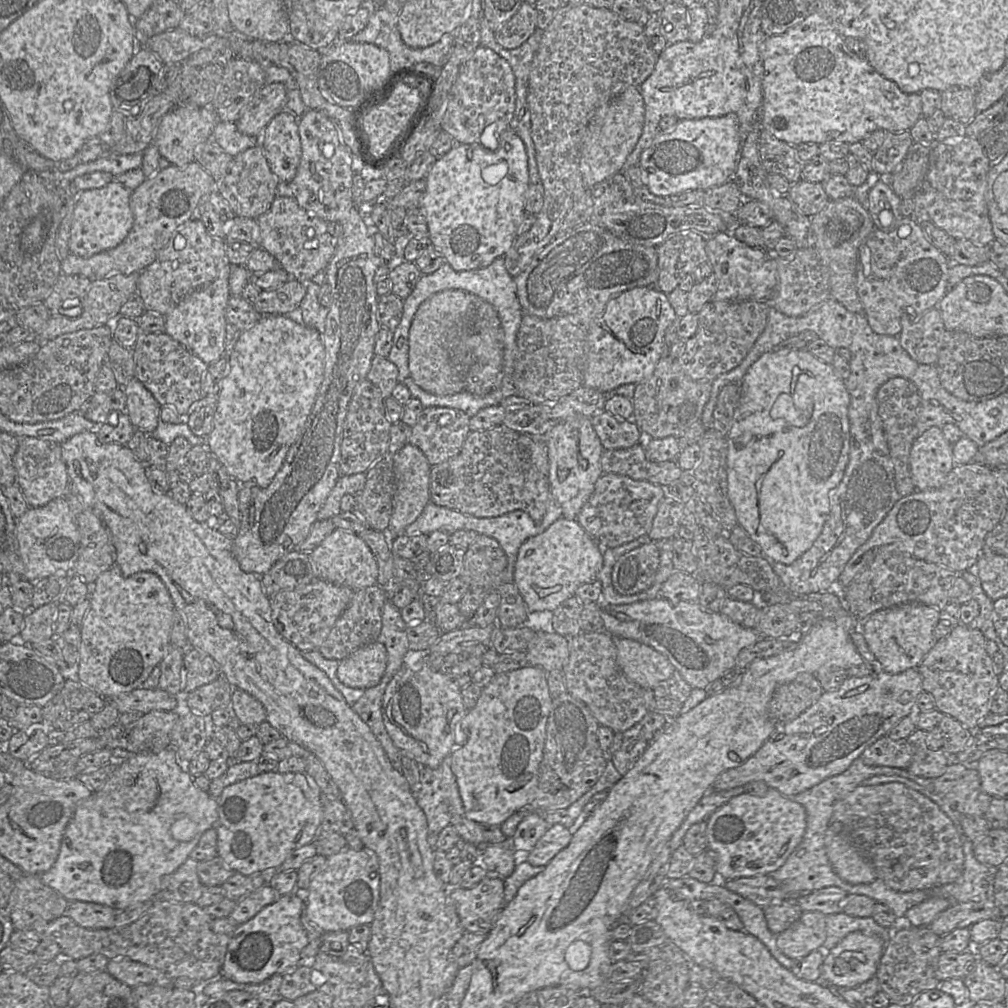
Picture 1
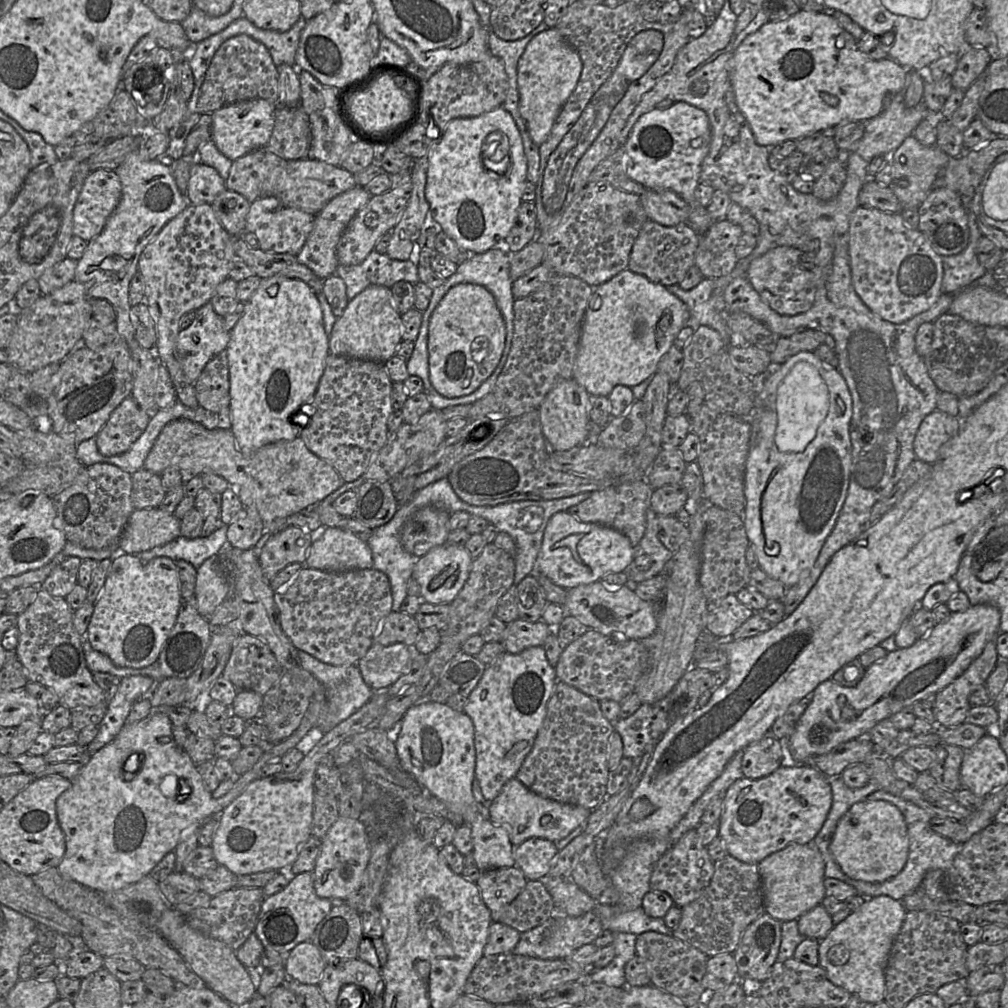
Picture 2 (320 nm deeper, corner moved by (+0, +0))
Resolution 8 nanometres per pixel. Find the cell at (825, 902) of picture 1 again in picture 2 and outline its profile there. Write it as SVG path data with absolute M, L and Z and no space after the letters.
M767 912L754 920L742 934L734 951L739 980L763 982L777 961L782 922Z

